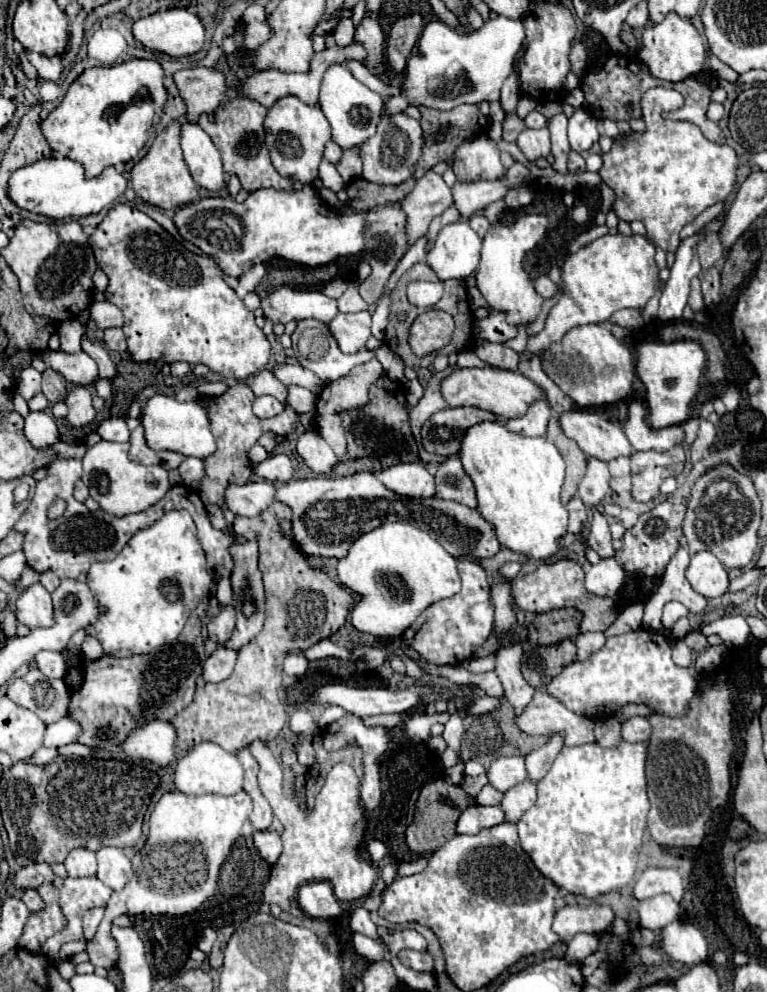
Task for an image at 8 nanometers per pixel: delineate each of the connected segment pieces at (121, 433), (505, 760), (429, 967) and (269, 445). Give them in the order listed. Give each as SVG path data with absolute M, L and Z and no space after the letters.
M113 417L113 419L105 419L97 433L105 439L105 441L117 441L117 443L125 443L129 441L129 429L125 425L125 419L121 417Z
M515 755L515 757L499 757L491 763L489 771L487 771L489 783L505 793L507 789L511 789L513 785L521 783L527 779L527 769L525 769L525 757L523 755Z
M403 949L403 951L399 951L397 957L399 957L399 961L401 961L405 967L409 967L409 969L413 969L413 971L417 971L417 973L433 973L433 975L435 975L435 969L433 969L435 961L433 961L433 955L431 955L429 951Z
M265 433L265 435L261 435L259 443L267 449L267 453L273 453L279 445L283 445L283 443L285 443L285 437L275 435L275 433Z

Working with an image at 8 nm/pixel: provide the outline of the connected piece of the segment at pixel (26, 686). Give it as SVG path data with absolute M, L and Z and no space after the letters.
M31 669L25 677L13 679L7 697L37 713L47 725L59 721L68 712L69 688L63 679L49 679L39 669Z

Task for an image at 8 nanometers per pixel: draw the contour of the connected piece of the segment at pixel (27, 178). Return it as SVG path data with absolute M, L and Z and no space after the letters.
M49 157L13 171L7 183L7 193L9 199L25 211L45 215L49 219L65 219L99 213L103 207L109 207L119 195L123 195L125 187L127 179L113 167L107 167L101 175L93 179L85 179L83 167L77 161L65 157Z

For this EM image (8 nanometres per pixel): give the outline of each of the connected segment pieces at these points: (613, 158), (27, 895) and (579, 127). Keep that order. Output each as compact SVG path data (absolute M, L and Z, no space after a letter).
M655 87L649 89L641 99L641 113L645 121L645 131L635 133L631 131L623 143L619 139L613 141L613 147L609 153L603 155L603 167L599 169L599 175L605 185L609 185L615 191L615 213L623 221L643 221L647 227L647 235L653 239L657 247L663 251L675 251L681 243L679 233L681 229L691 223L697 215L701 215L707 207L715 205L717 201L725 201L729 193L733 191L737 183L737 151L731 145L719 145L709 141L697 125L687 121L671 121L663 119L665 111L675 111L683 105L683 97L667 87Z
M25 889L21 895L21 901L25 901L29 911L39 911L43 907L43 901L35 889Z
M577 109L569 119L569 143L571 149L577 153L589 151L591 145L599 139L597 131L597 119L591 113L585 113L585 109Z

